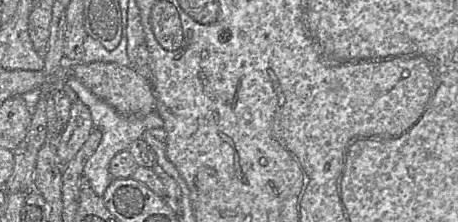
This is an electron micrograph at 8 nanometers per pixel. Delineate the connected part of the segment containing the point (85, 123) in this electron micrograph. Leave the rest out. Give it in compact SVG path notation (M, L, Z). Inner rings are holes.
M80 100L71 106L69 120L56 140L56 154L60 164L66 166L87 141L93 130L89 108Z

